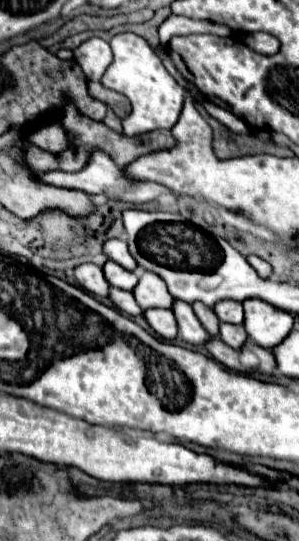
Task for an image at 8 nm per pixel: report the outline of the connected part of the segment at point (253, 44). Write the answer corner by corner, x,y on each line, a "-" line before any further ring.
252,33
246,37
246,45
258,53
264,53
264,55
274,55
278,53
280,49
280,41
274,39
272,35
268,33

